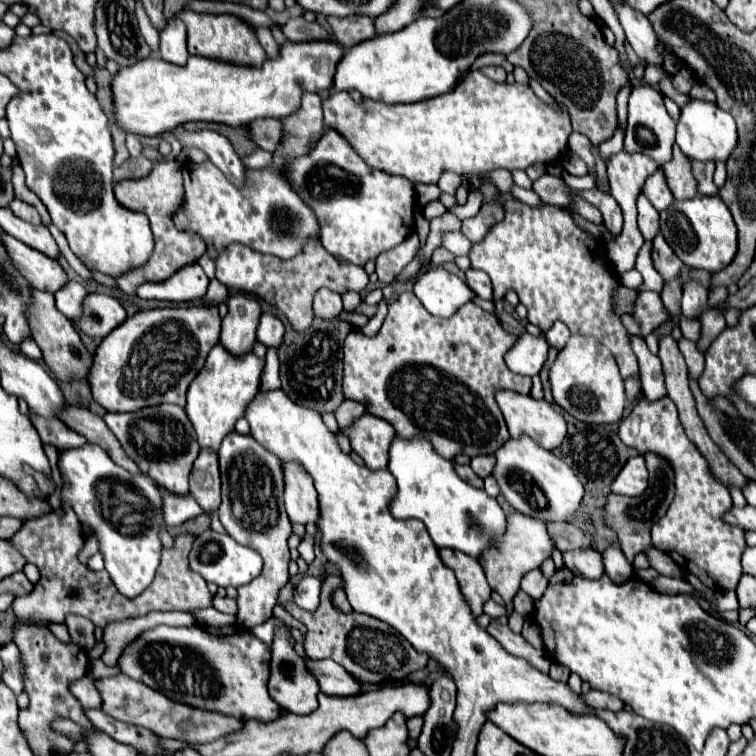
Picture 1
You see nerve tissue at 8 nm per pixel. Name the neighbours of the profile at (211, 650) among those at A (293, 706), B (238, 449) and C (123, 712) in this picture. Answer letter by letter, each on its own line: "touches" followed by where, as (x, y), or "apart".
A: touches (267, 683)
B: touches (243, 626)
C: touches (179, 701)

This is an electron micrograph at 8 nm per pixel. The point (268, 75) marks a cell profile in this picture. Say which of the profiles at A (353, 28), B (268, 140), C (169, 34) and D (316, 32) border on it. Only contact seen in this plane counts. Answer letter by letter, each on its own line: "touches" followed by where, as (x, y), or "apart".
A: touches (339, 44)
B: touches (265, 118)
C: touches (174, 63)
D: touches (311, 41)

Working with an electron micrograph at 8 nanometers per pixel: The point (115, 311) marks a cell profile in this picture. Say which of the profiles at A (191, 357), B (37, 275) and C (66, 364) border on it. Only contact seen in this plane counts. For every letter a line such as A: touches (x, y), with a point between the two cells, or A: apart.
A: touches (116, 327)
B: apart
C: touches (75, 326)

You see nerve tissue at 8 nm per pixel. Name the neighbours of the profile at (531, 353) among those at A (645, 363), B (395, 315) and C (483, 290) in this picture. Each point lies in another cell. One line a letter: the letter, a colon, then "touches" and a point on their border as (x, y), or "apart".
A: apart
B: touches (509, 367)
C: apart

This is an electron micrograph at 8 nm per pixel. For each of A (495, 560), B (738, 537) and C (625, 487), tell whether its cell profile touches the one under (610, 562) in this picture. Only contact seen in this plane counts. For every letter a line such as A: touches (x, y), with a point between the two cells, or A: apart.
A: apart
B: apart
C: apart

